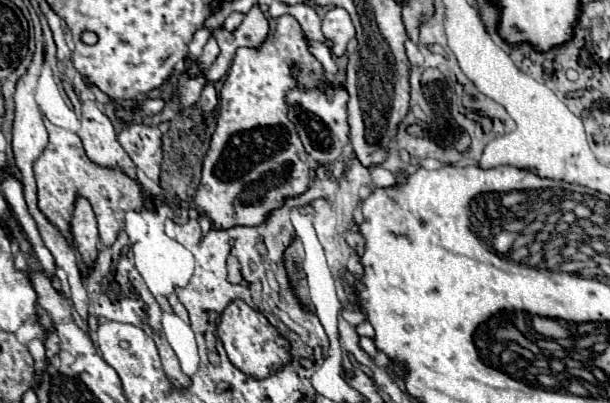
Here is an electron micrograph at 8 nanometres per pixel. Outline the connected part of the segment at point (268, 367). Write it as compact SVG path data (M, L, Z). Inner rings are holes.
M233 302L229 304L223 314L221 314L221 324L219 324L219 338L227 350L229 360L233 366L243 370L245 374L253 378L267 378L281 366L289 362L289 344L285 338L277 334L277 330L267 322L263 314L257 314L257 310L245 306L245 302Z

